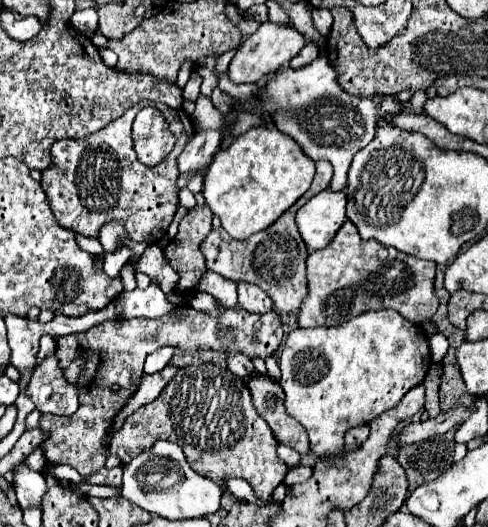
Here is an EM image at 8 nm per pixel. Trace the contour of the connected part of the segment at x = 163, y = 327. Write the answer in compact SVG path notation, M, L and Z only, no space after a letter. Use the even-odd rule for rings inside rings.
M224 305L220 317L210 317L202 311L188 307L188 313L180 313L180 317L160 317L160 321L106 321L104 325L96 325L82 335L64 335L58 337L56 359L60 369L66 369L72 361L84 359L84 367L78 375L74 387L80 395L80 407L70 417L58 417L44 413L40 417L40 429L48 435L40 449L48 463L62 463L74 467L82 477L94 475L104 467L108 457L108 431L114 417L128 403L128 399L136 393L142 377L144 377L144 359L164 347L180 347L184 351L194 349L214 349L214 351L240 351L248 357L260 357L274 353L282 341L282 325L280 315L264 313L254 315L244 309L230 311ZM118 385L118 391L112 389Z

